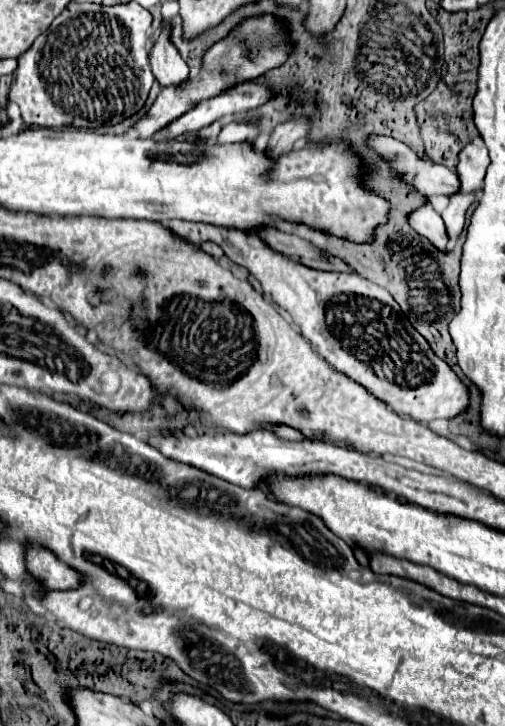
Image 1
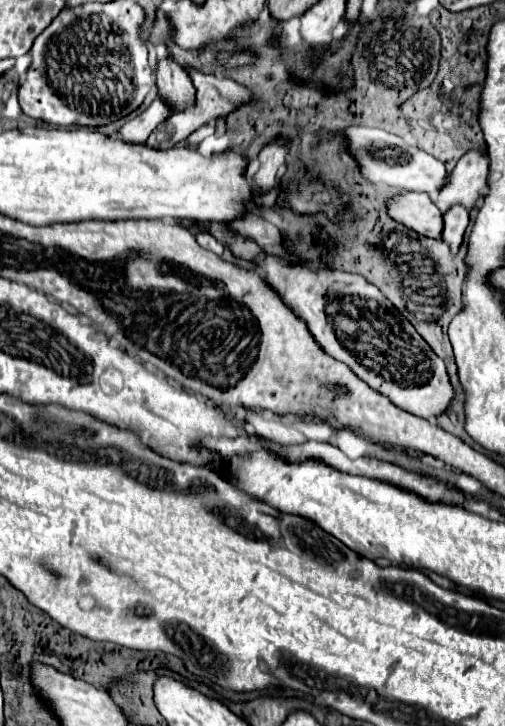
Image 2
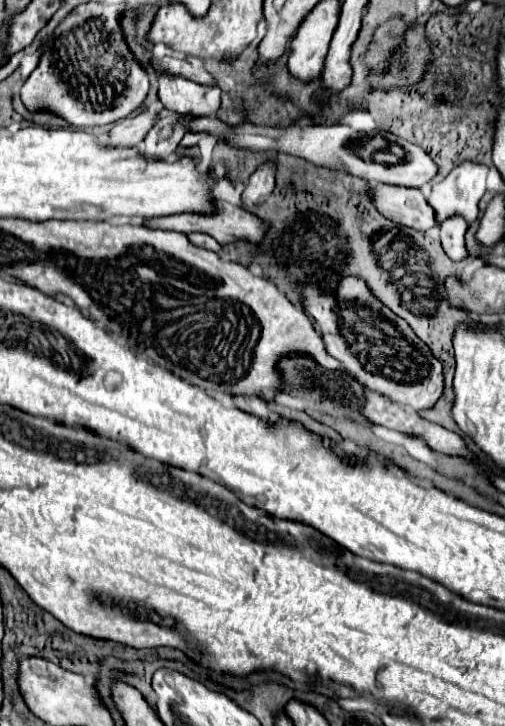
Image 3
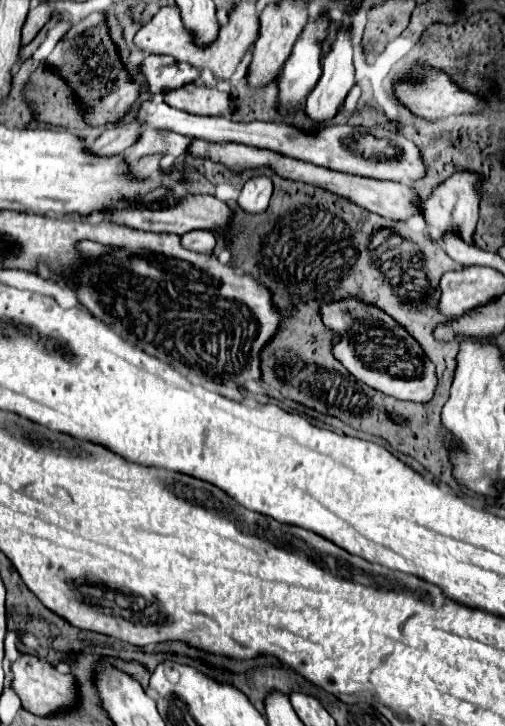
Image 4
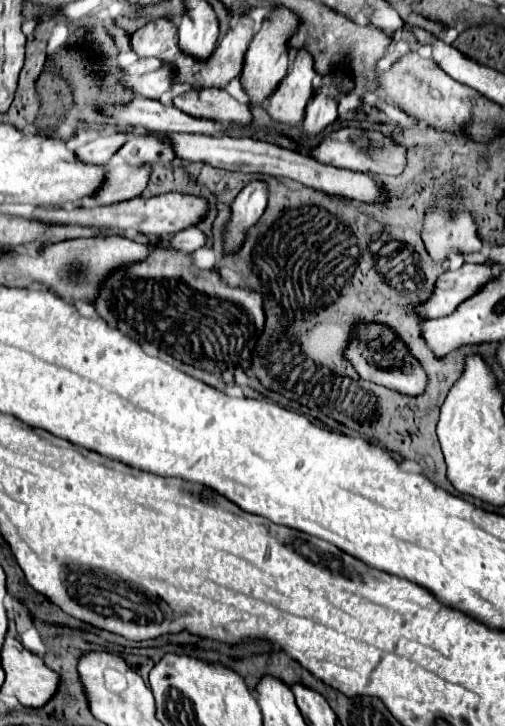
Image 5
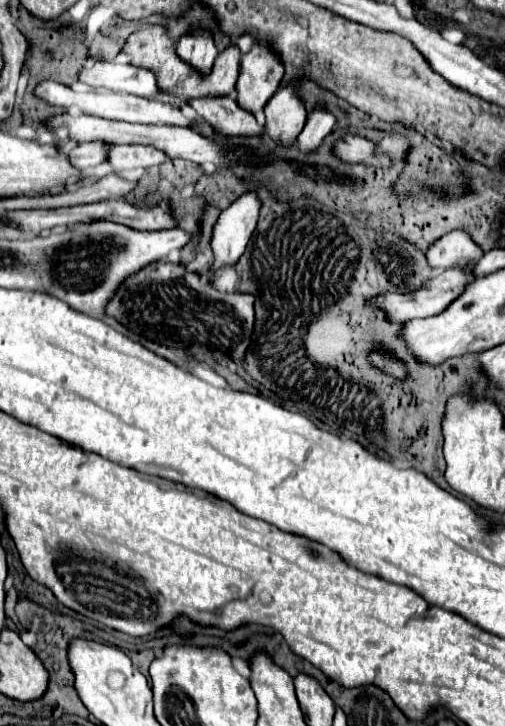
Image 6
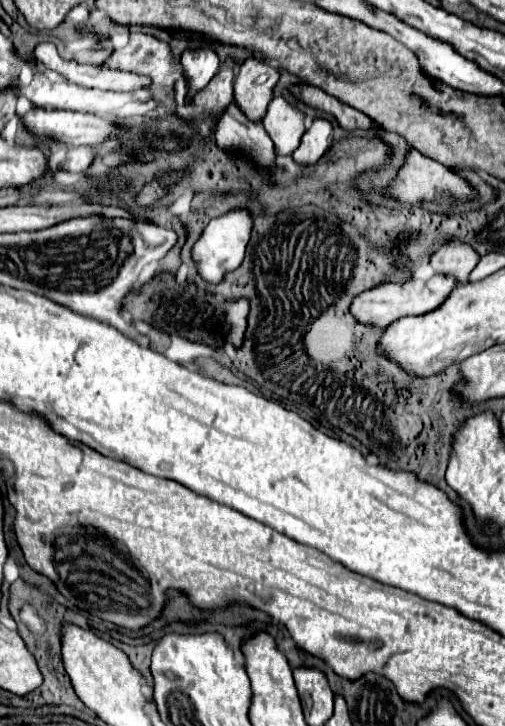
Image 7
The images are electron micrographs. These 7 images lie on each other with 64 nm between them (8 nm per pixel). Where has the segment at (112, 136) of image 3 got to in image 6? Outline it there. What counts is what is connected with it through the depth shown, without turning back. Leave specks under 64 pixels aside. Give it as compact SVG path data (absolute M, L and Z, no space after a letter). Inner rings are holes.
M88 142L88 144L80 144L80 146L72 148L70 154L68 154L68 160L70 160L70 164L74 168L84 170L88 166L96 166L96 164L104 162L106 160L106 152L104 152L100 142L94 142L94 144Z

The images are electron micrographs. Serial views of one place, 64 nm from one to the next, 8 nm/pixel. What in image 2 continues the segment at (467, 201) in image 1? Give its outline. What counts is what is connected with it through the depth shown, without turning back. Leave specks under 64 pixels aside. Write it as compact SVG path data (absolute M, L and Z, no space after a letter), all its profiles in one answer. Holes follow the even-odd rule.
M454 206L450 212L444 214L444 230L442 230L442 240L448 244L450 252L456 256L462 244L464 230L468 226L470 218L468 212L462 206Z

